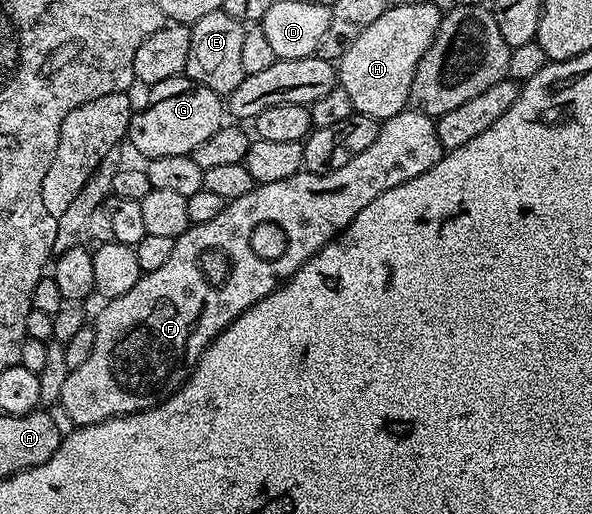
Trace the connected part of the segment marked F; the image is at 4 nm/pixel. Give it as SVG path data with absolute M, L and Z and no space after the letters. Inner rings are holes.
M405 108L402 112L380 122L378 140L374 140L374 144L370 144L370 148L366 148L366 152L354 156L354 160L350 160L350 164L345 164L344 167L325 174L301 172L286 180L274 180L274 184L257 184L250 192L246 192L246 196L238 196L238 200L225 204L222 212L218 212L218 216L214 216L214 220L206 220L206 224L189 226L186 232L182 232L182 236L175 238L174 253L171 254L170 260L163 268L157 268L149 274L141 274L138 284L134 284L134 288L130 288L130 292L126 292L126 296L118 296L103 303L104 307L101 308L100 315L94 319L96 328L94 352L90 352L90 360L84 361L78 368L68 371L58 405L67 412L70 420L74 420L74 424L78 427L98 424L111 418L121 418L123 414L137 414L143 410L154 408L159 402L165 402L182 383L188 381L188 377L192 375L192 370L198 364L204 349L236 317L242 312L246 312L246 308L250 308L255 302L262 300L268 294L273 294L279 286L284 285L307 258L314 257L327 242L337 238L350 224L350 220L354 220L354 216L358 216L358 212L362 212L362 208L366 208L366 204L370 204L376 197L382 196L382 192L390 192L390 188L398 188L398 184L406 184L406 180L414 180L414 176L422 176L422 172L434 168L434 164L438 164L438 160L445 152L444 145L438 140L434 119L429 114L423 114L421 110Z

